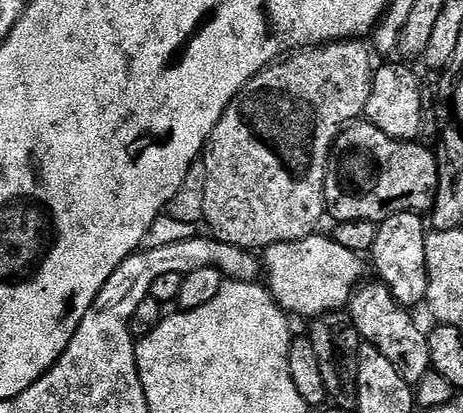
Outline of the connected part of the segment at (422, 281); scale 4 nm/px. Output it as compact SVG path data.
M397 213L377 226L372 257L377 280L389 287L394 300L406 308L415 308L426 300L428 275L426 274L426 235L428 225L417 213Z

